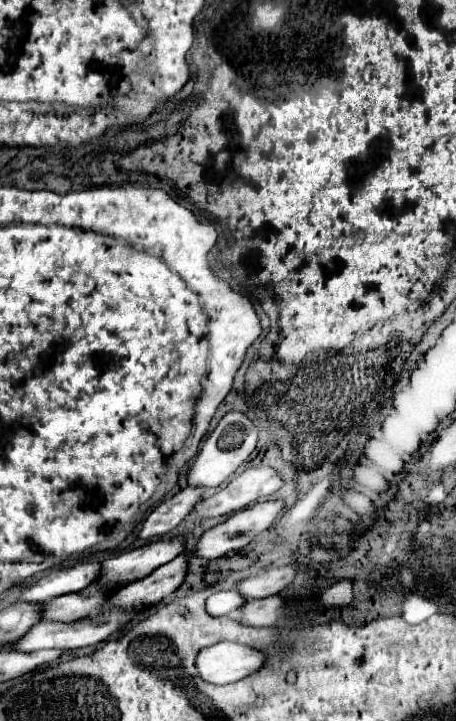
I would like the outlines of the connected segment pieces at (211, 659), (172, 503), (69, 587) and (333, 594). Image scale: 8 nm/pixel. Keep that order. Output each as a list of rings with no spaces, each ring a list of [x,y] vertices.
[[[218,642],[214,646],[206,646],[196,656],[198,678],[204,682],[222,686],[232,684],[248,674],[260,670],[264,662],[264,654],[234,642]]]
[[[186,486],[176,496],[168,498],[168,500],[162,500],[150,512],[150,516],[142,522],[138,538],[152,540],[152,538],[164,536],[170,530],[174,530],[190,514],[192,502],[196,502],[196,498],[200,498],[202,492],[204,492],[204,488],[190,488],[190,486]]]
[[[76,564],[72,568],[62,568],[50,572],[50,576],[34,582],[34,586],[26,588],[20,596],[20,602],[48,602],[62,594],[78,592],[90,586],[100,574],[100,564]]]
[[[350,580],[336,582],[328,590],[324,590],[322,596],[320,596],[320,602],[324,606],[344,606],[350,600],[352,600],[352,582]]]

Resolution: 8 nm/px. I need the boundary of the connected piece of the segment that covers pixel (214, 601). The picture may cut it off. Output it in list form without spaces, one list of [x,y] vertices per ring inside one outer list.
[[[224,590],[224,592],[216,592],[206,600],[206,612],[210,616],[226,616],[232,614],[238,606],[242,606],[246,602],[246,598],[242,598],[240,594],[236,594],[234,590]]]

